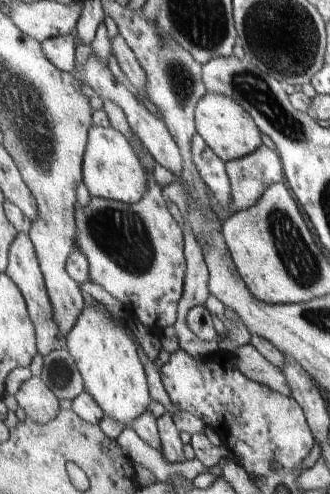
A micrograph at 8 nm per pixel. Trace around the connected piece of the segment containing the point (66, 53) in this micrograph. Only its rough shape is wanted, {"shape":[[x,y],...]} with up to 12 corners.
{"shape":[[65,34],[41,44],[45,62],[74,73],[77,38]]}

